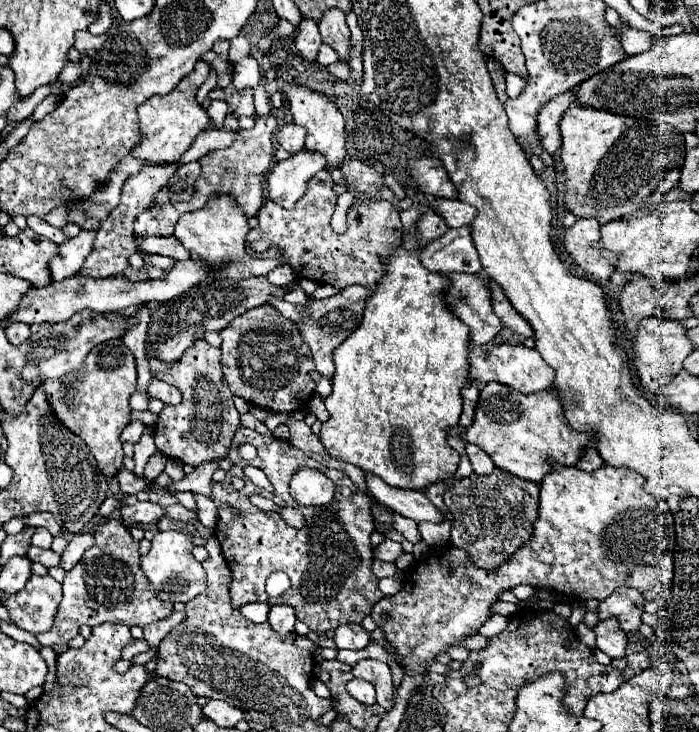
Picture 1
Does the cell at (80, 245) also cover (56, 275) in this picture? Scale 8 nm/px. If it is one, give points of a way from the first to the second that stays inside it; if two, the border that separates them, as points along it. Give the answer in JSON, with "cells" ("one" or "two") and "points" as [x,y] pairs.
{"cells":"one","points":[[70,262]]}

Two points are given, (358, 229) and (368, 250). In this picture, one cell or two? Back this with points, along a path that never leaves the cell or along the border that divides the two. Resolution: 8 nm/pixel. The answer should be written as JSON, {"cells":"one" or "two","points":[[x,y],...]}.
{"cells":"one","points":[[360,244]]}

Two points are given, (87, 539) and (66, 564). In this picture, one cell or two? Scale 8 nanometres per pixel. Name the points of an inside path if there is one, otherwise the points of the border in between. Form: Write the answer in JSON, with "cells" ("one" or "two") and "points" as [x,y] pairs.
{"cells":"one","points":[[74,551]]}

